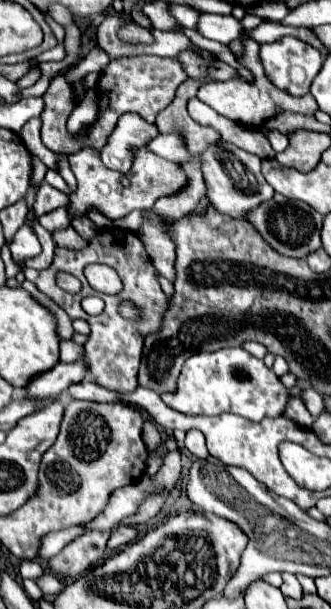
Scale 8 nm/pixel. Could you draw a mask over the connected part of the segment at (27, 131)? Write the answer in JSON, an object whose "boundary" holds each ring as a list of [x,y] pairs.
{"boundary":[[[40,117],[30,119],[30,121],[22,127],[20,137],[22,137],[22,141],[24,141],[24,145],[26,145],[26,149],[28,149],[30,153],[38,155],[38,157],[46,163],[48,169],[58,171],[58,155],[52,153],[52,151],[42,143],[42,139],[40,139],[40,125],[42,125],[42,123],[40,123]]]}

